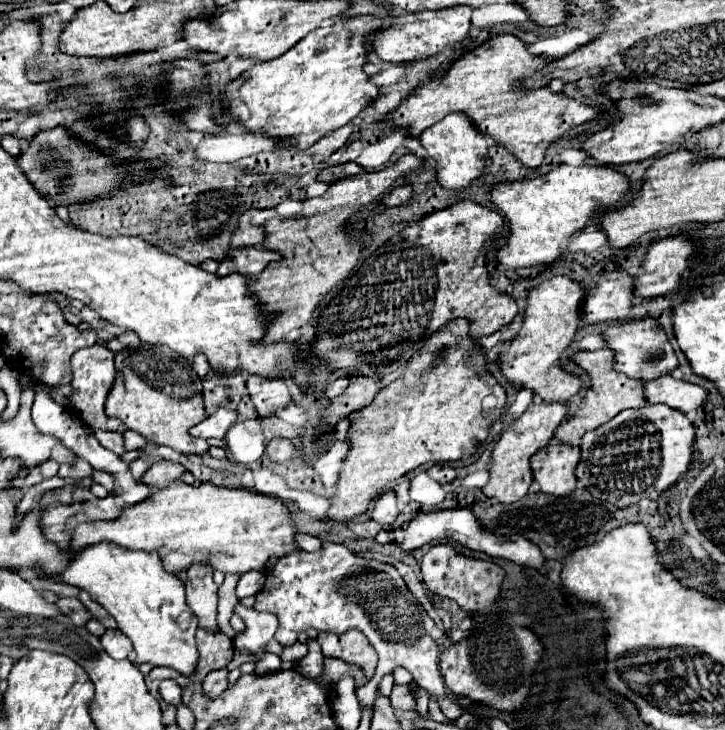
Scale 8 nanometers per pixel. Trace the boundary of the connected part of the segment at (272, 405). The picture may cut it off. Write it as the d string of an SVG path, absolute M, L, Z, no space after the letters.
M248 376L246 386L260 416L272 416L278 408L292 404L290 390L282 376L274 376L274 380L266 380L264 376Z

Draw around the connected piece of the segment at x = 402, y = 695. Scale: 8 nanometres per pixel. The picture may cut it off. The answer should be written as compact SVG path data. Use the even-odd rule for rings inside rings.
M394 684L390 702L392 702L392 708L396 708L396 710L412 710L412 712L416 710L416 700L414 700L408 684L402 684L402 686Z

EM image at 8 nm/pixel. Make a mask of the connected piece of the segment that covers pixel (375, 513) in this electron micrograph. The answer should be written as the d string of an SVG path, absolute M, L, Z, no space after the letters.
M382 492L380 496L376 496L370 518L380 522L380 524L392 524L398 516L398 506L396 506L396 494L390 492Z

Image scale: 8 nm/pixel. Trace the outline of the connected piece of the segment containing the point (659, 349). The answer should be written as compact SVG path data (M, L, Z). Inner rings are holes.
M642 318L634 322L624 322L610 326L602 332L604 342L610 350L614 350L614 370L622 372L634 380L654 380L662 374L670 374L674 368L678 368L678 358L668 344L668 338L664 336L662 326L654 318Z

